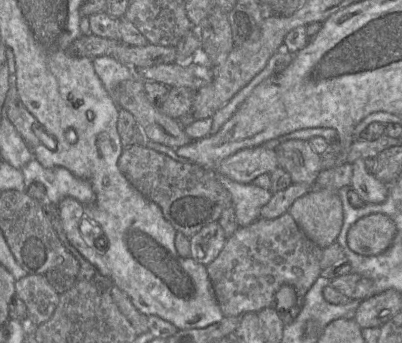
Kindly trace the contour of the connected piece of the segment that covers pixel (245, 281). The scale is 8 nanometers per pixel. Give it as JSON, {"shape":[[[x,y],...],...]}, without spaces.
{"shape":[[[289,212],[275,219],[260,218],[245,227],[239,227],[227,239],[217,258],[206,265],[215,297],[226,317],[241,317],[264,308],[275,307],[275,294],[282,285],[294,287],[296,305],[289,311],[279,311],[284,325],[299,314],[305,294],[321,275],[322,248],[312,242],[298,227]]]}

